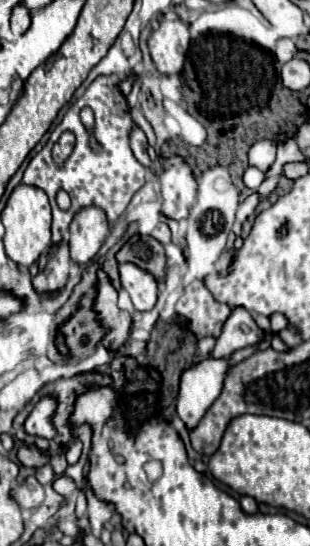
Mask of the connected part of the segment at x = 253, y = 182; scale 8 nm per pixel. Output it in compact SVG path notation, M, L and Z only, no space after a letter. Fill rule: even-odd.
M249 166L249 168L245 170L245 174L243 174L243 182L245 182L245 186L247 186L247 188L253 188L253 190L259 188L259 184L263 182L263 178L265 178L265 174L263 174L261 170L253 168L253 166Z

